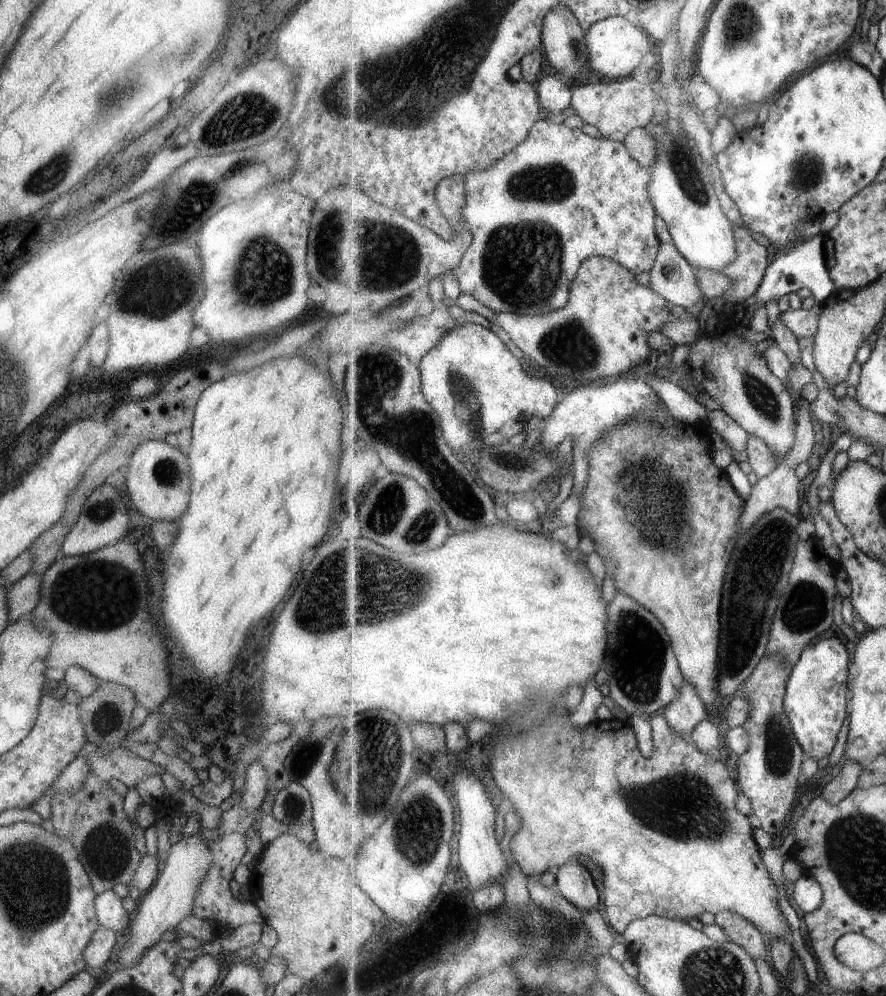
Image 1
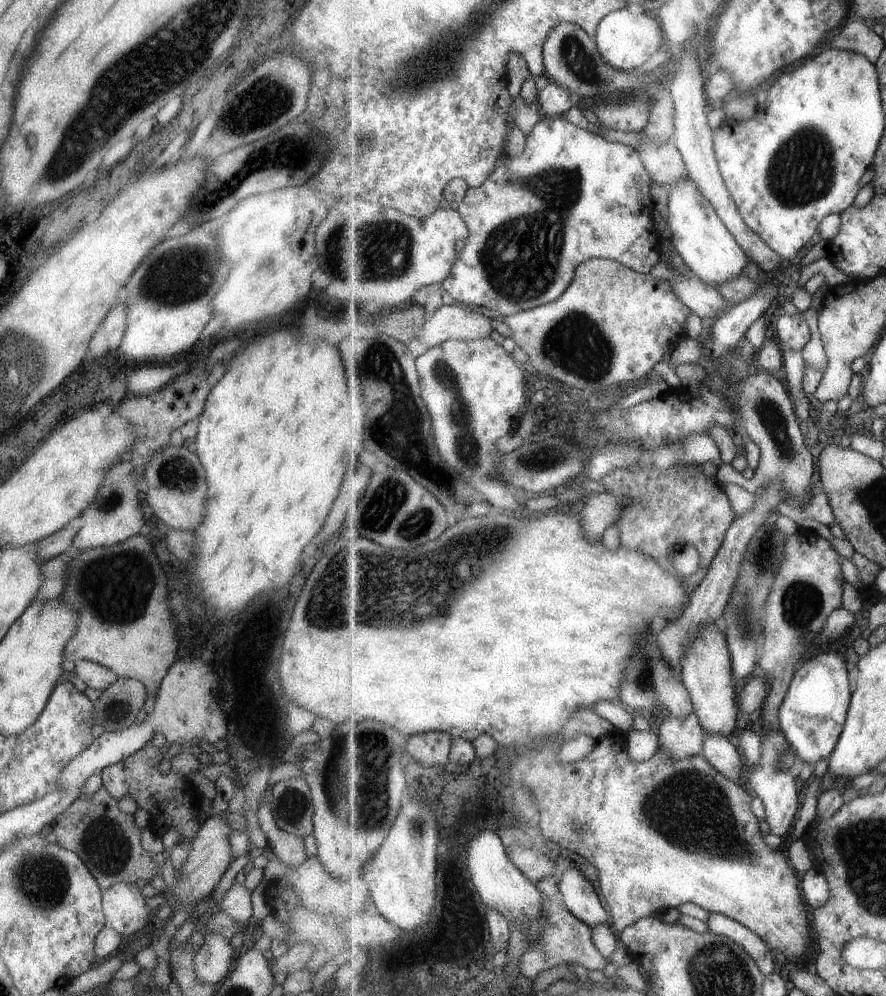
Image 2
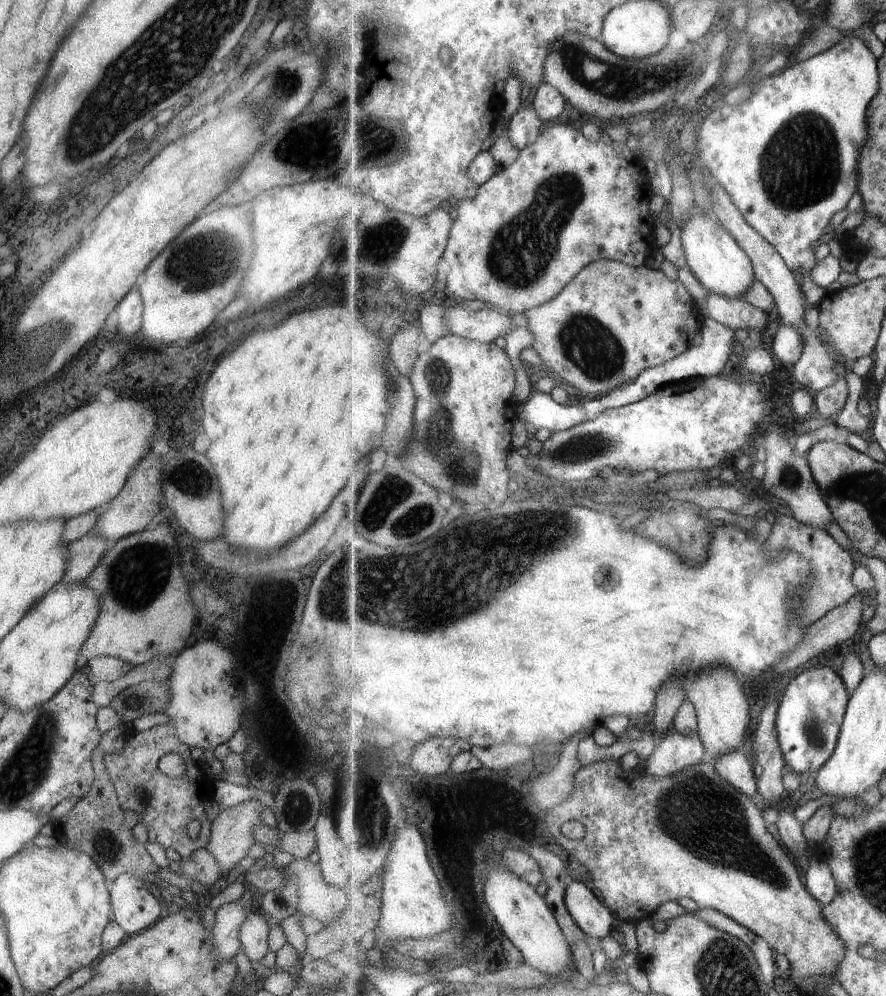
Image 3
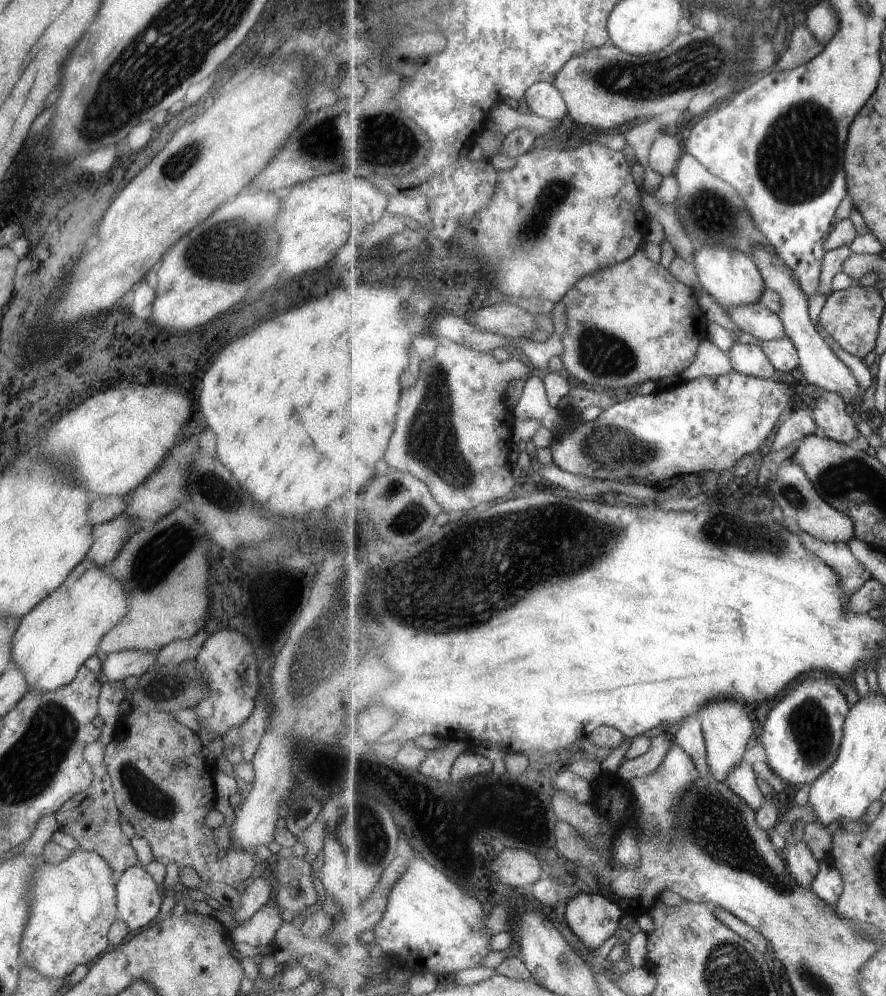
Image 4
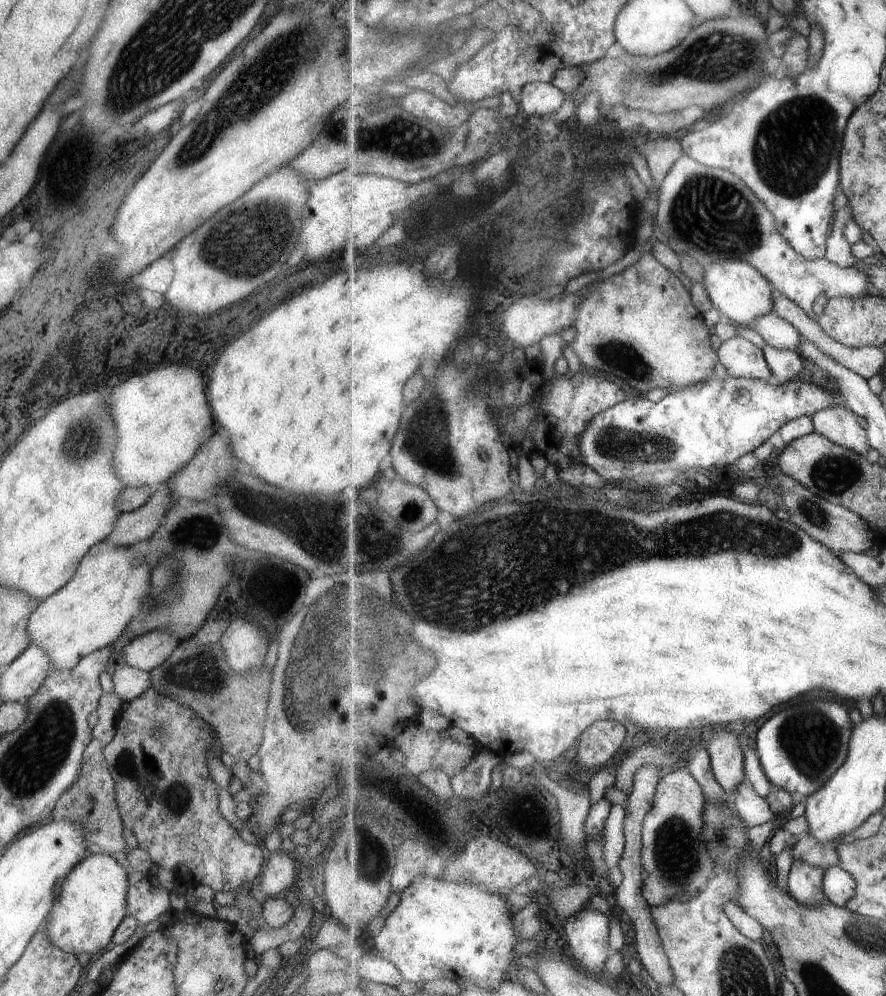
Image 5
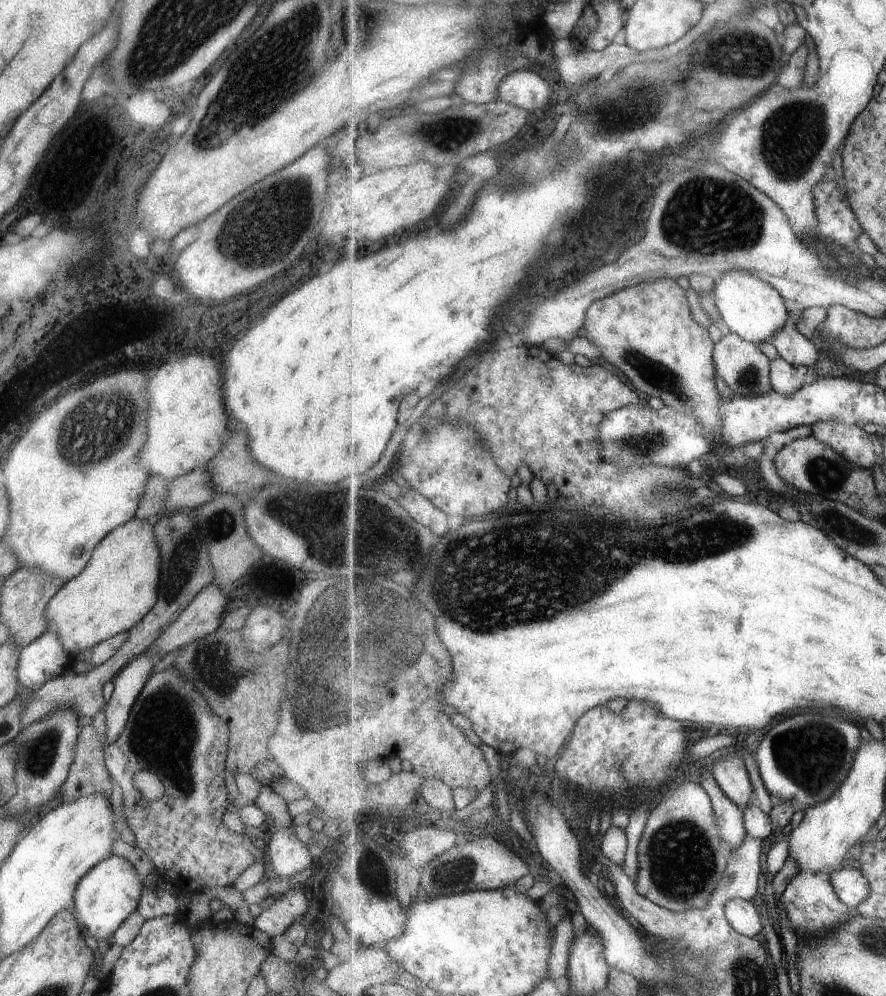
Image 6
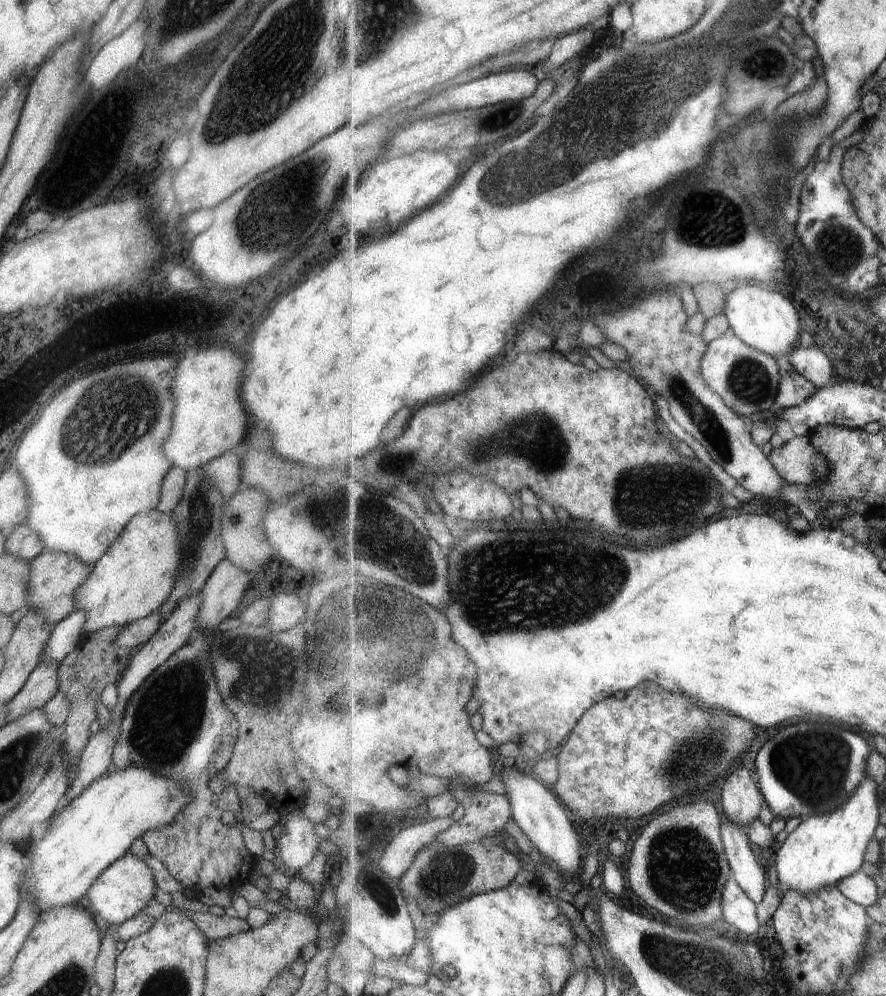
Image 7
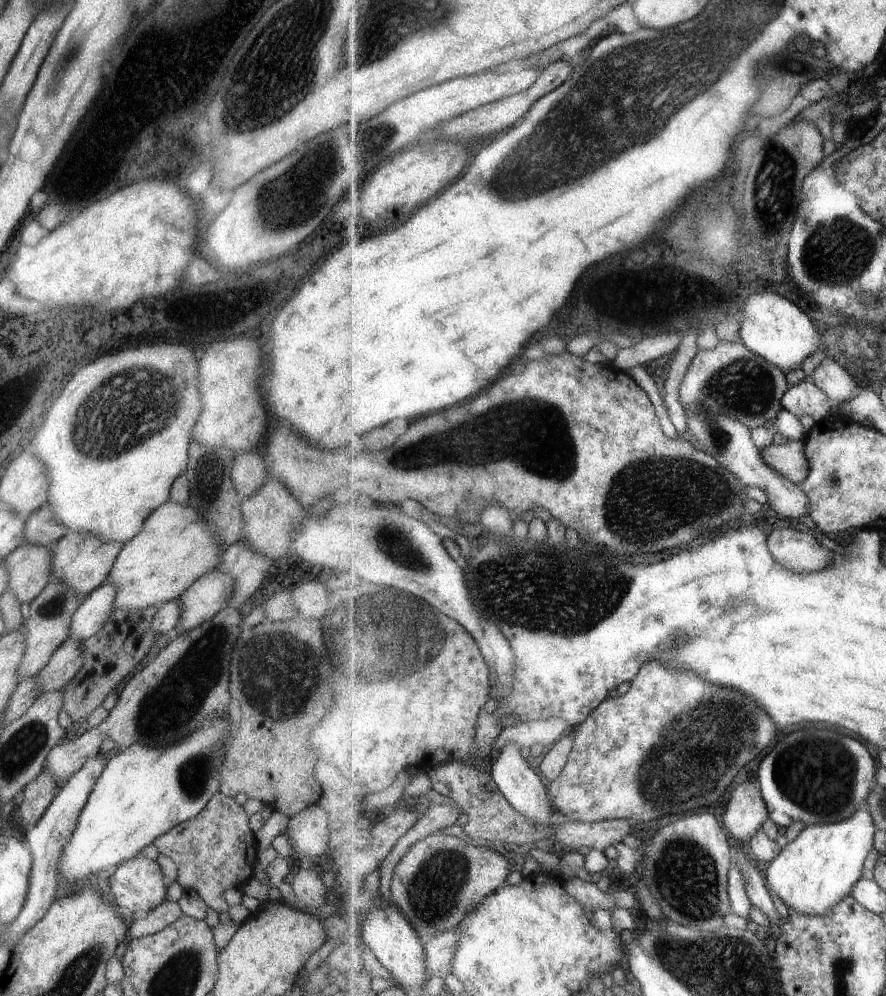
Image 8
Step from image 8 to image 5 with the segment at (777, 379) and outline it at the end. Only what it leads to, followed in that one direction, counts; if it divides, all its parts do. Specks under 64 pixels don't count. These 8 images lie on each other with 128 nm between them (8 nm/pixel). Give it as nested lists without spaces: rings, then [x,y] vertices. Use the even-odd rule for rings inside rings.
[[[735,334],[734,337],[727,339],[717,351],[720,362],[727,367],[727,370],[730,372],[729,375],[734,377],[747,377],[765,382],[771,378],[773,372],[770,364],[767,362],[763,349],[755,346],[753,342],[749,342],[749,340],[741,337],[741,335]]]

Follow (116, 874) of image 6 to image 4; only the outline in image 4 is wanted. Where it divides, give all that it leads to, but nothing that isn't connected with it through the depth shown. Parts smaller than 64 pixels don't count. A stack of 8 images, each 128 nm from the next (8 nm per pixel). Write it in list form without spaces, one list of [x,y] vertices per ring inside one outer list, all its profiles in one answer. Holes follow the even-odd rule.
[[[79,849],[71,851],[70,856],[58,864],[40,862],[32,873],[30,893],[30,914],[19,943],[21,963],[34,968],[44,977],[65,977],[77,964],[93,960],[99,952],[107,948],[106,936],[111,923],[116,919],[116,880],[112,868],[104,858]]]

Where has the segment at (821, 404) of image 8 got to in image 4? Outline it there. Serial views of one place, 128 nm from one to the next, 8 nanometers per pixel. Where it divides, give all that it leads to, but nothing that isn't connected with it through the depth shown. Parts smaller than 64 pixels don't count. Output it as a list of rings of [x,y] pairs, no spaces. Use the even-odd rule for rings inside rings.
[[[785,336],[772,341],[763,341],[757,338],[748,338],[753,344],[763,347],[769,360],[775,365],[777,371],[791,372],[800,368],[799,349],[791,337]]]

